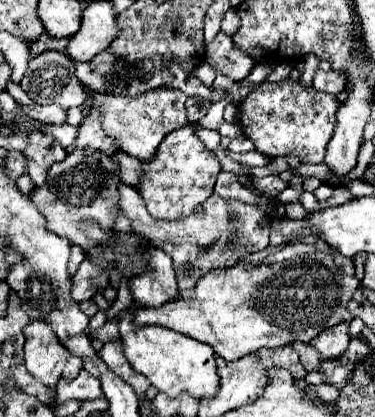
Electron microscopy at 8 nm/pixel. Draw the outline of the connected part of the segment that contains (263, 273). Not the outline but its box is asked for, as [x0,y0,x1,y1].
[133,235,359,361]

